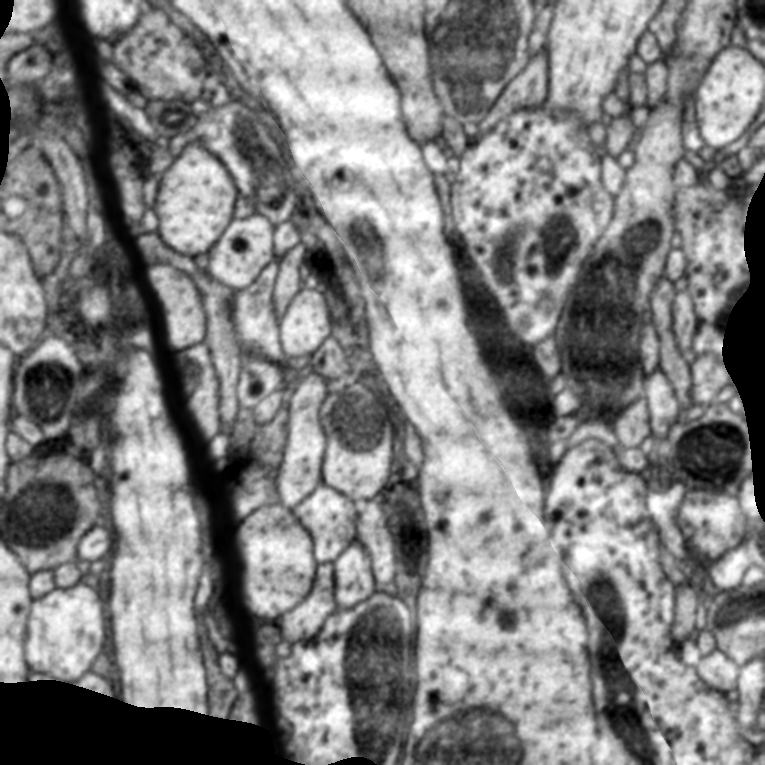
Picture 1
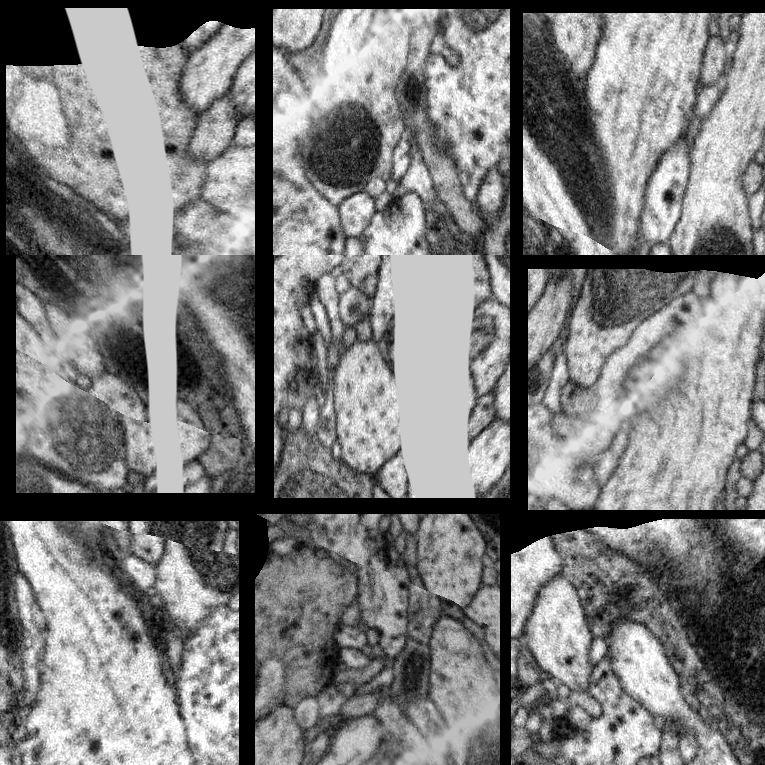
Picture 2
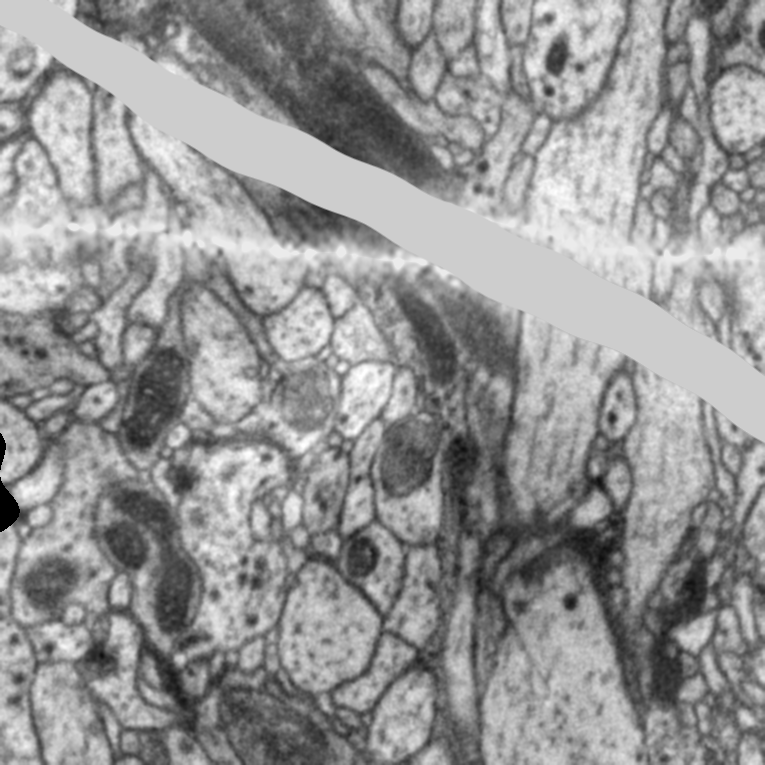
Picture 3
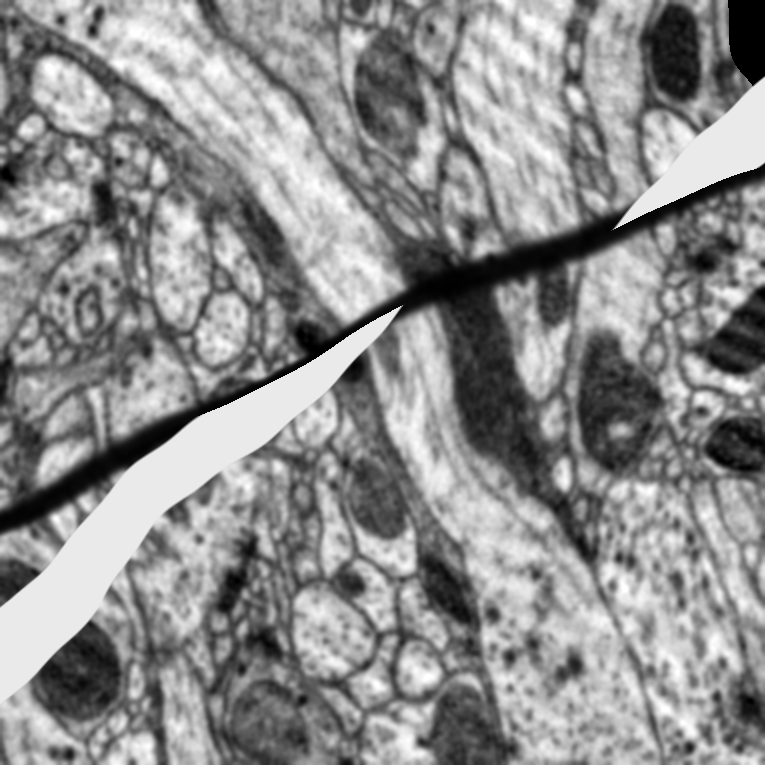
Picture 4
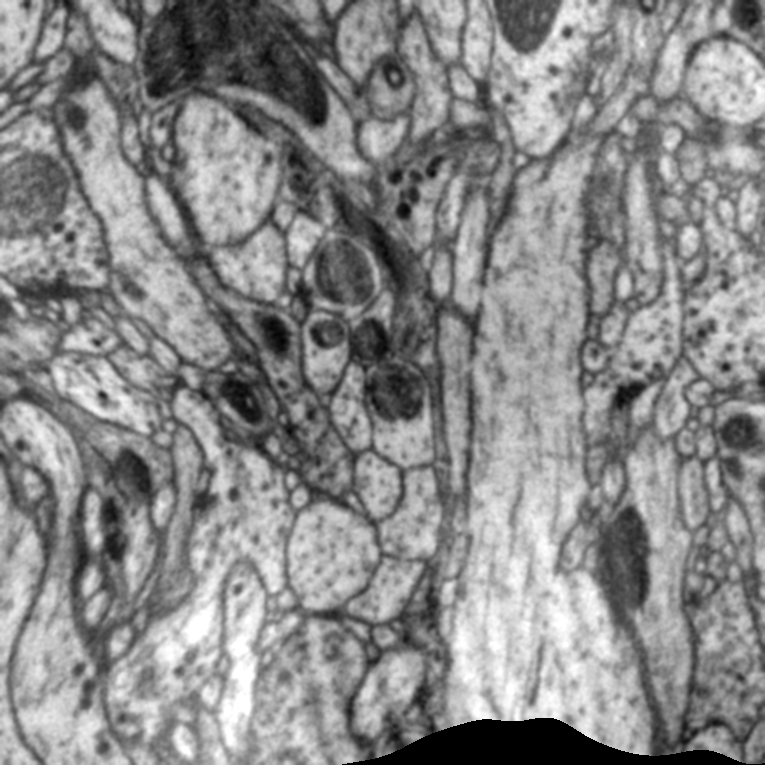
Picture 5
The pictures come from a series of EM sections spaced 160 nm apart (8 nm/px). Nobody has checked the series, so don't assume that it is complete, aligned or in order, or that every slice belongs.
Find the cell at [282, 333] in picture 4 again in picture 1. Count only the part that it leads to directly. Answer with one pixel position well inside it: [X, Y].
[289, 272]

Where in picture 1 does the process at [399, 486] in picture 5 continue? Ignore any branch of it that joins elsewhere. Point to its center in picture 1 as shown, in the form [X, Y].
[328, 516]

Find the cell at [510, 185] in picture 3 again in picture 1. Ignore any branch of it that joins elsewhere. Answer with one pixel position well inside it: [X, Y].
[481, 29]

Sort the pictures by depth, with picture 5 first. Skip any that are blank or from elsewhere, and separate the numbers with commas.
5, 3, 2, 4, 1

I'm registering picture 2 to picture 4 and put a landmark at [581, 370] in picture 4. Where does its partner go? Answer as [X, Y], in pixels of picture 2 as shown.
[682, 212]

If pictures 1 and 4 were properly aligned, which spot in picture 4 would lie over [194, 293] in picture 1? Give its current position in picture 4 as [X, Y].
[179, 385]

